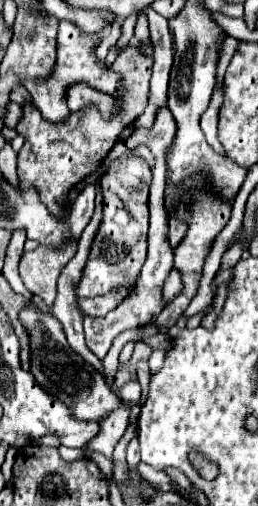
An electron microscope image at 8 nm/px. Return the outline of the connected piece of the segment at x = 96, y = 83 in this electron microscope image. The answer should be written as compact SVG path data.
M62 20L58 26L58 46L56 46L56 64L48 76L48 80L44 82L32 82L26 80L22 82L28 90L28 94L32 96L32 102L36 106L36 110L42 114L44 120L48 122L64 122L70 116L70 108L66 106L66 90L76 84L76 82L84 82L88 86L92 86L98 92L104 94L118 94L118 90L122 88L122 76L114 70L110 70L106 66L106 62L100 62L96 58L96 46L100 44L96 34L84 34L80 32L80 28L68 20Z

